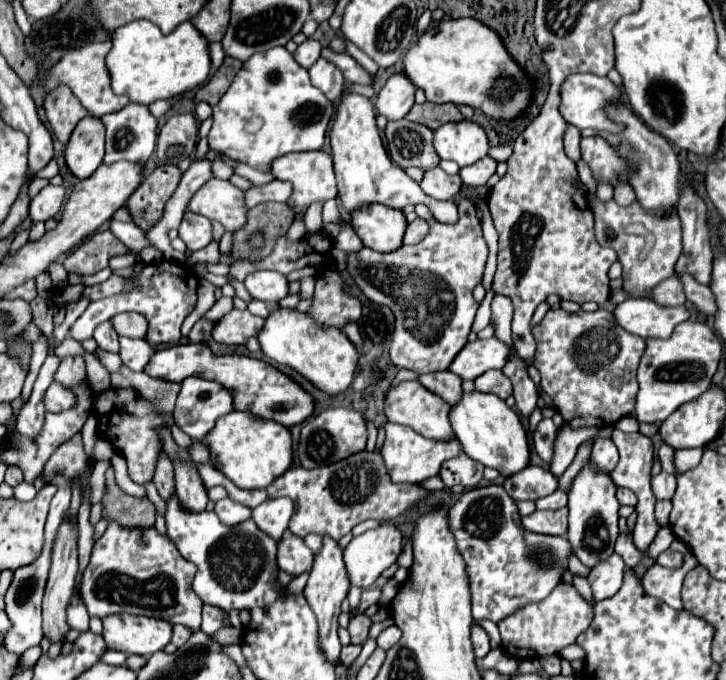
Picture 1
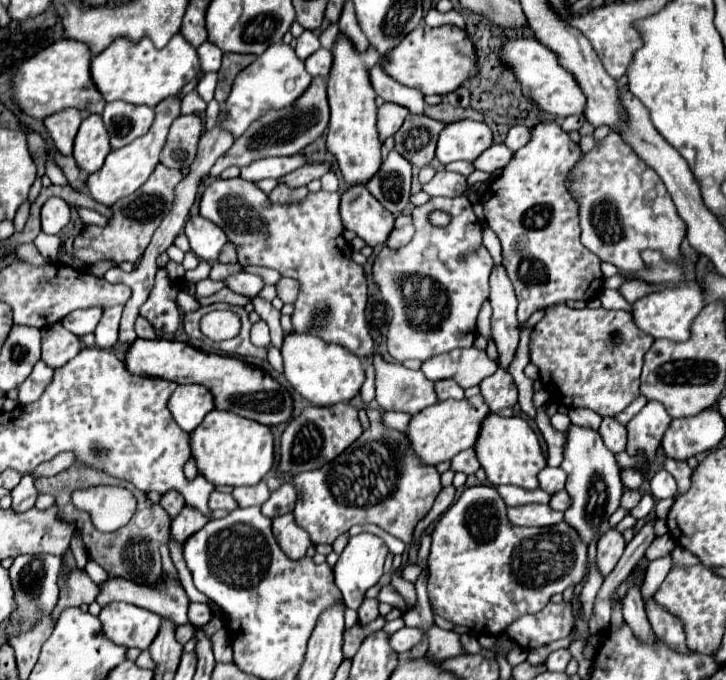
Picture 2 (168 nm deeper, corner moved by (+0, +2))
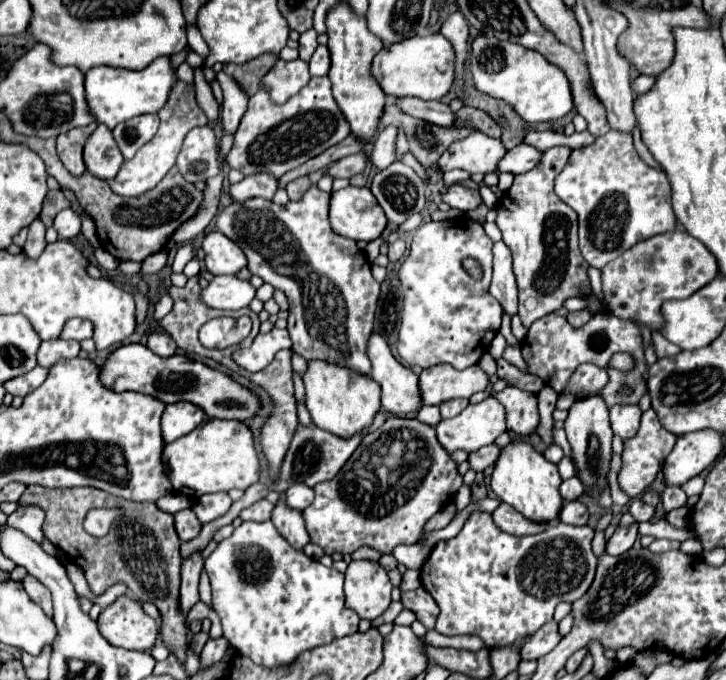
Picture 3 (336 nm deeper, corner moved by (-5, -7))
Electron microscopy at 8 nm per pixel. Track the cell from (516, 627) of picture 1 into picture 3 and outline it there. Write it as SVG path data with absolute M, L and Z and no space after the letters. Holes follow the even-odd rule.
M552 620L548 624L544 624L538 632L534 632L532 638L524 644L524 648L522 648L522 660L538 660L544 654L548 654L550 650L554 650L558 642L560 642L558 624Z

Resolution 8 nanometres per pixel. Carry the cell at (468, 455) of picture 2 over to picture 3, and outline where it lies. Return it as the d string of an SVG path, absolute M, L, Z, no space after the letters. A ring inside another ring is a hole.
M490 444L490 446L484 446L484 448L476 450L476 452L472 452L472 454L468 456L468 462L470 462L470 468L472 468L472 470L482 472L482 470L486 470L490 464L494 464L494 462L498 460L498 456L500 456L500 448L498 448L496 444Z

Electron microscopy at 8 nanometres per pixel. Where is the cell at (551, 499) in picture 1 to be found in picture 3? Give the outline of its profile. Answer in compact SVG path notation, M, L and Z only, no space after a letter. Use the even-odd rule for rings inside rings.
M574 500L574 502L566 502L564 510L560 512L560 522L564 524L572 524L572 526L584 526L590 518L590 512L586 508L586 504Z

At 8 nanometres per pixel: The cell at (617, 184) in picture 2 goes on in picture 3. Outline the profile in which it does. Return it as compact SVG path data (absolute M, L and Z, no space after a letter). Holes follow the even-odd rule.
M610 130L608 134L596 138L590 146L572 150L566 166L556 176L556 194L572 210L576 210L580 224L578 228L580 250L584 260L594 268L606 266L610 260L618 258L628 246L634 246L644 238L652 238L656 234L664 234L676 228L676 218L672 214L672 204L670 204L668 178L664 178L664 172L640 160L632 144L632 134L626 132Z

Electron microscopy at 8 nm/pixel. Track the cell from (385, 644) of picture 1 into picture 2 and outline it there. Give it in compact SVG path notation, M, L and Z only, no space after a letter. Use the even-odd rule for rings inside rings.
M403 627L403 629L395 631L395 633L389 637L389 645L391 645L391 649L395 649L397 653L407 653L407 651L411 651L413 645L417 645L417 643L421 641L421 635L423 635L421 629Z

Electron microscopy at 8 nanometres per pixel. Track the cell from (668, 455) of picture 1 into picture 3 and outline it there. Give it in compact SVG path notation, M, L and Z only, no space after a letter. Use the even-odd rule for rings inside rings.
M696 476L692 480L688 480L682 490L688 494L688 496L694 496L694 494L700 494L702 492L702 486L704 486L704 476Z

